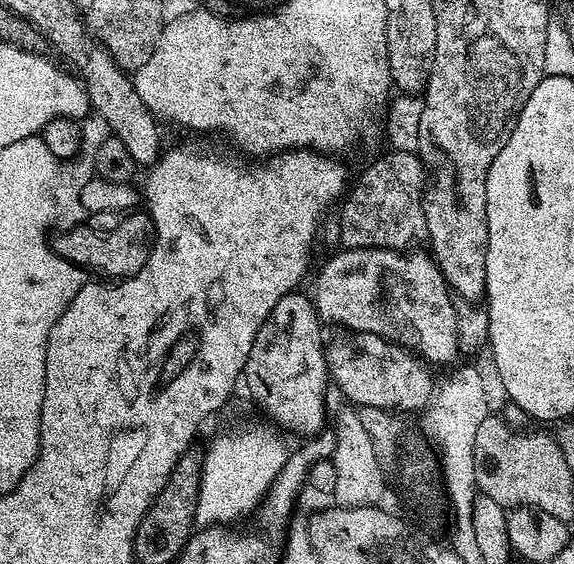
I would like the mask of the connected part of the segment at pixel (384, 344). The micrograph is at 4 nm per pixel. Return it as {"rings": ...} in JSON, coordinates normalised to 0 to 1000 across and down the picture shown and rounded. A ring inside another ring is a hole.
{"rings":[[[610,590],[573,606],[568,619],[568,651],[589,690],[617,722],[655,722],[688,734],[740,727],[758,706],[760,677],[740,654],[744,649],[720,624],[699,619],[699,610],[667,596]]]}

